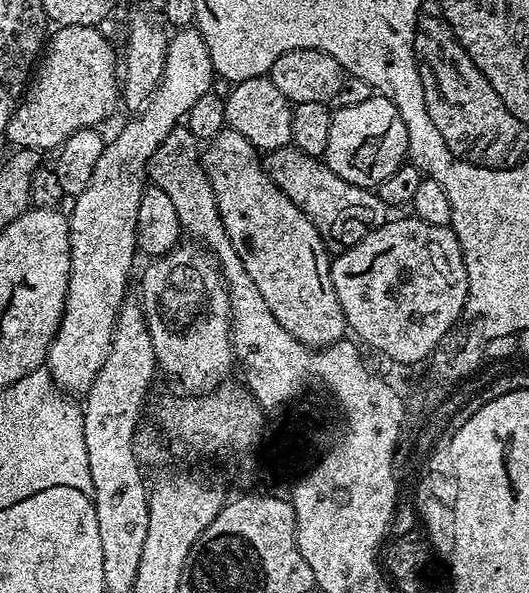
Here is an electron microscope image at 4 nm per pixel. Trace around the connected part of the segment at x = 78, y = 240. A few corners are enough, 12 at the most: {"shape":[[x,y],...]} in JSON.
{"shape":[[196,28],[68,211],[47,369],[85,396],[112,348],[159,144],[214,89]]}

